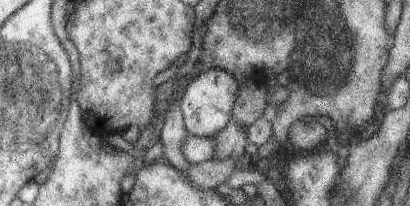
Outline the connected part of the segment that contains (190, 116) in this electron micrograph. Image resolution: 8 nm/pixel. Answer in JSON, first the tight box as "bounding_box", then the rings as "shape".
{"bounding_box":[180,69,238,137],"shape":[[[208,69],[194,77],[182,97],[180,97],[180,113],[184,121],[184,131],[190,137],[214,137],[224,129],[224,125],[232,119],[232,103],[236,99],[238,83],[224,69]]]}

